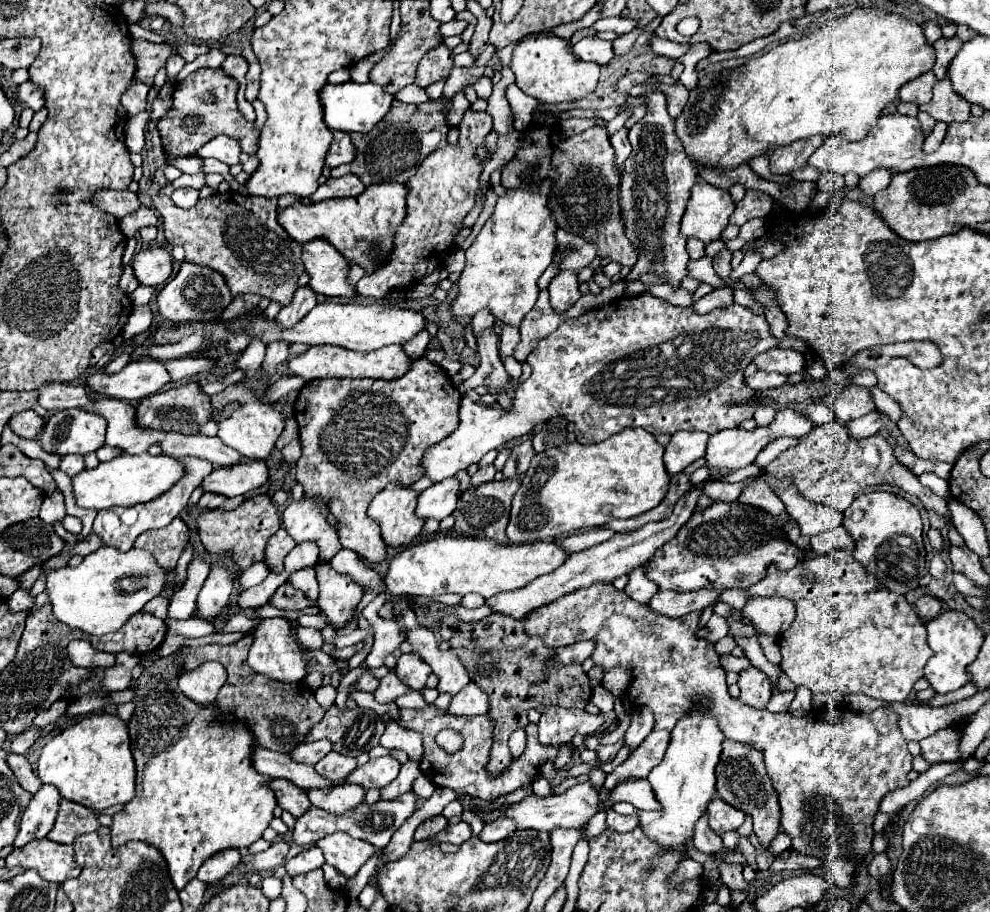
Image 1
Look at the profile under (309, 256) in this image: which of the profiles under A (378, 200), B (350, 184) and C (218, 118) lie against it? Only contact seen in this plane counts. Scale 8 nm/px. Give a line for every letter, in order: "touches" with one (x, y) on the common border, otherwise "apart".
A: touches (332, 246)
B: apart
C: apart

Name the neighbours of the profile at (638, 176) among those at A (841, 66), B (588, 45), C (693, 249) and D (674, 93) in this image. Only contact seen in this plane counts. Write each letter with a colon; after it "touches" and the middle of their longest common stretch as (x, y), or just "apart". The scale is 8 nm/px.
A: touches (683, 144)
B: apart
C: touches (686, 249)
D: touches (667, 101)

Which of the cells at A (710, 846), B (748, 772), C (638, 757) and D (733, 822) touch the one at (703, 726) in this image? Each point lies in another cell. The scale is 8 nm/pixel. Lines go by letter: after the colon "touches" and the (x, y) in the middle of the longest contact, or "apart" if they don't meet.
A: touches (696, 822)
B: touches (716, 766)
C: touches (662, 757)
D: touches (710, 801)

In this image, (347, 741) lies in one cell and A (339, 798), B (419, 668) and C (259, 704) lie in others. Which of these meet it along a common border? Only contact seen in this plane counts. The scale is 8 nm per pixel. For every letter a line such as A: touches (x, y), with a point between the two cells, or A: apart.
A: apart
B: apart
C: touches (314, 725)

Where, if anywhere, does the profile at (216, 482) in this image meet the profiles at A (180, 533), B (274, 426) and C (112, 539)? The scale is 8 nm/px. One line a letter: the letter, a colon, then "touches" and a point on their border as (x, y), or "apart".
A: apart
B: touches (255, 459)
C: touches (206, 477)

